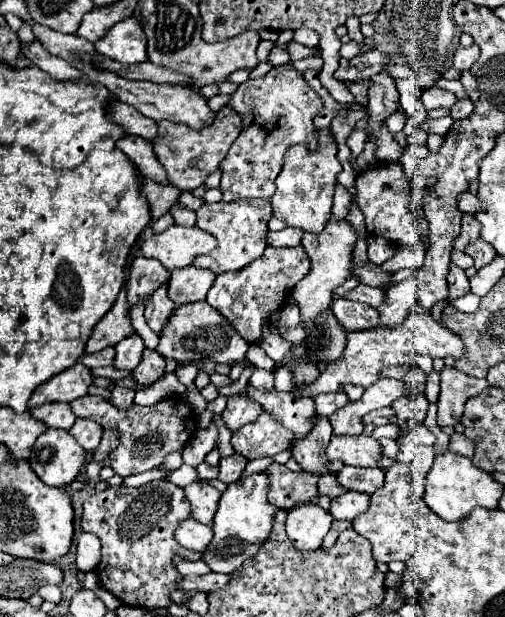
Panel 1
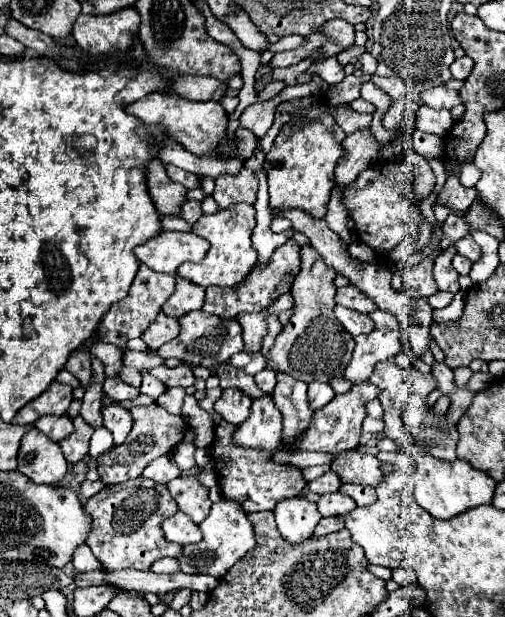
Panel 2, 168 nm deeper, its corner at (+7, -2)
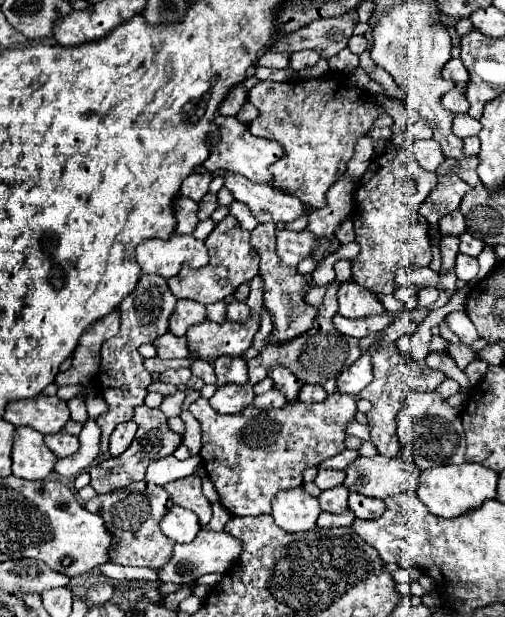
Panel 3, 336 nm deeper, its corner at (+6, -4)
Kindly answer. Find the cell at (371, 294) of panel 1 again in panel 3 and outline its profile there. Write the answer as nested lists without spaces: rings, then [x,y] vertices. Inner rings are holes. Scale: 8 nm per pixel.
[[[346,281],[340,285],[338,305],[340,305],[340,315],[348,319],[384,313],[384,307],[378,301],[378,297],[354,281]]]

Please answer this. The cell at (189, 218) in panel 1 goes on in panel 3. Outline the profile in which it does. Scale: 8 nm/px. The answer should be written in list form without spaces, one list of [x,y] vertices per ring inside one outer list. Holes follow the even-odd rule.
[[[206,193],[206,195],[204,195],[204,199],[200,201],[198,219],[200,219],[200,221],[208,219],[208,217],[210,217],[210,215],[216,211],[216,207],[218,207],[218,197],[216,197],[214,193]]]

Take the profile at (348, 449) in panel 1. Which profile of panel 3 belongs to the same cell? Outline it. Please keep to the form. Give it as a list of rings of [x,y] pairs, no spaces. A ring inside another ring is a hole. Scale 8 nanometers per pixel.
[[[358,457],[346,467],[344,487],[374,499],[386,499],[398,493],[418,489],[420,469],[398,457]]]

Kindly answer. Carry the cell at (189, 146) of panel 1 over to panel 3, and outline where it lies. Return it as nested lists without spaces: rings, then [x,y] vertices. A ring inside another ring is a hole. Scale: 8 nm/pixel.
[[[208,171],[204,173],[192,173],[190,177],[186,177],[186,181],[182,183],[182,197],[188,197],[192,201],[200,201],[202,195],[208,191],[208,185],[212,181],[212,175]]]

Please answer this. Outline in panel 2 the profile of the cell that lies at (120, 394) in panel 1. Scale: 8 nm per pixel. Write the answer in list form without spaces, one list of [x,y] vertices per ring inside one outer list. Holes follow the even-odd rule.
[[[111,403],[101,407],[101,415],[103,415],[103,425],[113,433],[115,445],[121,445],[131,431],[131,423],[133,423],[131,413],[125,407]]]

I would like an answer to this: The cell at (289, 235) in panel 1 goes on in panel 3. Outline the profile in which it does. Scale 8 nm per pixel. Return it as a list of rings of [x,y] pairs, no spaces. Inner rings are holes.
[[[256,275],[250,283],[250,317],[248,321],[244,323],[234,323],[234,321],[224,321],[222,325],[218,323],[210,323],[210,321],[202,321],[194,327],[188,329],[186,337],[188,337],[188,347],[192,353],[196,353],[198,357],[206,359],[206,361],[214,361],[216,357],[220,355],[232,355],[232,357],[238,357],[238,355],[244,355],[244,351],[252,345],[252,339],[254,335],[258,333],[260,329],[260,315],[264,311],[264,303],[262,303],[262,279]],[[252,299],[258,299],[258,301],[252,301]]]

